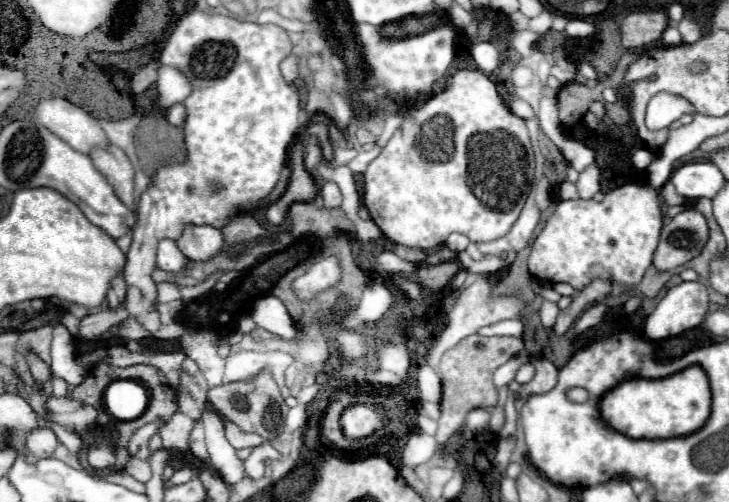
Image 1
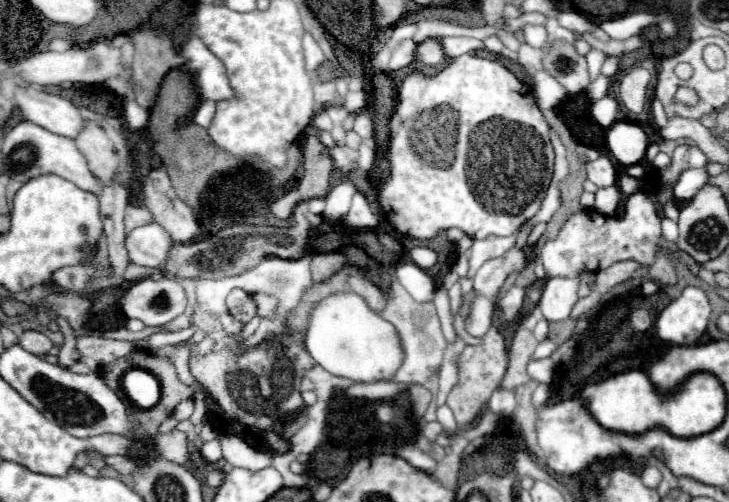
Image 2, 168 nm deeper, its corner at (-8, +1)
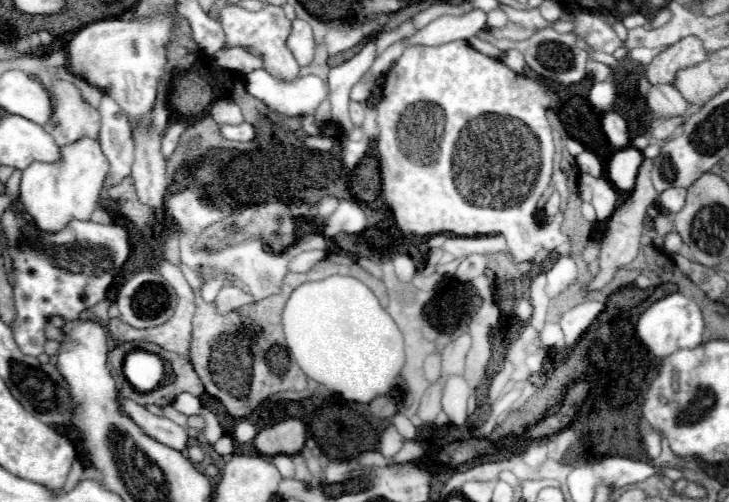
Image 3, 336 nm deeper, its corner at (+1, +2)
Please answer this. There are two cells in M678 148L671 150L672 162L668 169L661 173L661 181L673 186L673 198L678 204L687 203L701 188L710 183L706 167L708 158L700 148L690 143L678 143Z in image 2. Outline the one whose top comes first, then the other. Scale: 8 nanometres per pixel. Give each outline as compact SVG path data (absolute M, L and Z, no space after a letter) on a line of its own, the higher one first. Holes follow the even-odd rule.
M678 143L676 146L678 148L674 152L671 150L672 162L669 168L660 174L663 183L675 185L684 169L706 168L709 163L706 155L696 145Z
M706 168L684 169L673 186L673 198L678 204L689 202L701 188L710 183L711 177Z

